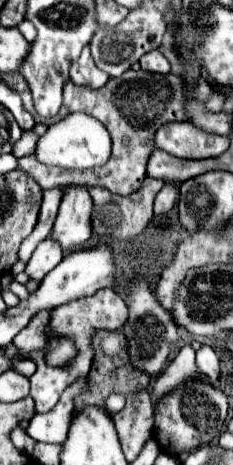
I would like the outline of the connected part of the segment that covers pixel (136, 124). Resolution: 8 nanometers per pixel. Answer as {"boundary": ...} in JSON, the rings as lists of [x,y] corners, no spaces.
{"boundary":[[[129,69],[117,79],[109,79],[101,89],[85,87],[85,85],[75,85],[71,79],[65,81],[63,87],[63,105],[61,111],[57,113],[57,119],[67,117],[69,113],[87,113],[95,119],[99,119],[105,129],[109,131],[113,139],[113,153],[109,163],[95,169],[86,171],[63,169],[51,167],[51,165],[41,165],[35,155],[21,157],[19,159],[19,169],[33,177],[33,181],[45,191],[51,187],[67,187],[71,184],[85,185],[93,187],[101,185],[109,189],[111,193],[117,195],[131,195],[135,193],[143,179],[147,177],[147,159],[151,155],[153,147],[153,135],[163,123],[171,121],[187,121],[185,115],[185,89],[183,81],[175,77],[173,73],[169,75],[159,75],[159,73],[147,73],[147,71],[133,71]]]}

